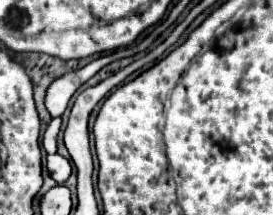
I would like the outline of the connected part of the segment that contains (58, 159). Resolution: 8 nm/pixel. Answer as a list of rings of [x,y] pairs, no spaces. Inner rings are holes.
[[[58,153],[48,155],[46,167],[48,167],[48,171],[50,171],[50,177],[52,177],[56,183],[66,183],[66,179],[68,179],[70,173],[72,173],[70,161],[64,159],[64,157],[58,155]]]

